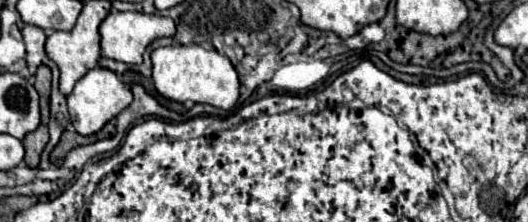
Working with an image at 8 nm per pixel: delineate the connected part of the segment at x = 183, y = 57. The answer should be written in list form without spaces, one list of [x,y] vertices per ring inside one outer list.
[[[173,38],[173,43],[169,46],[158,47],[152,51],[152,79],[156,85],[156,91],[172,101],[184,103],[208,103],[220,109],[232,109],[238,101],[238,73],[230,59],[226,55],[220,55],[212,47],[202,47],[192,43],[190,45],[180,45]]]

